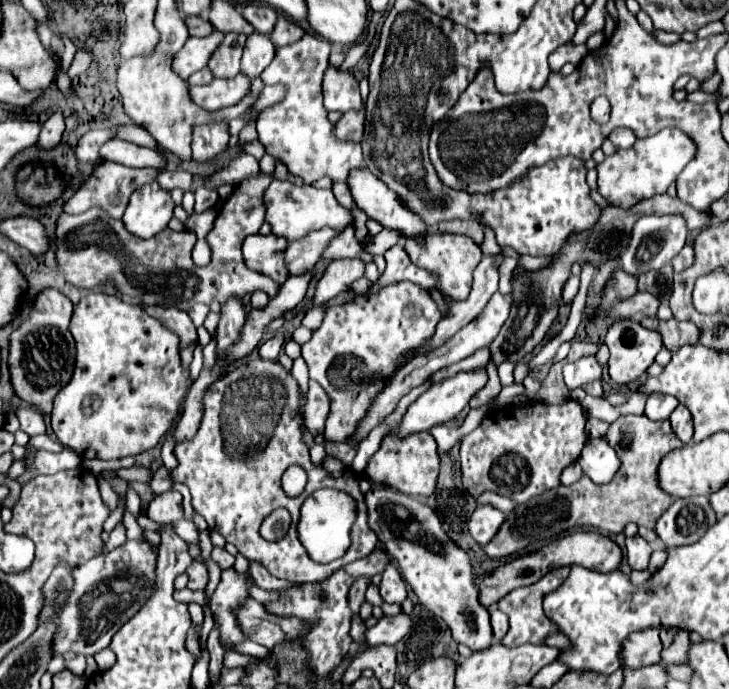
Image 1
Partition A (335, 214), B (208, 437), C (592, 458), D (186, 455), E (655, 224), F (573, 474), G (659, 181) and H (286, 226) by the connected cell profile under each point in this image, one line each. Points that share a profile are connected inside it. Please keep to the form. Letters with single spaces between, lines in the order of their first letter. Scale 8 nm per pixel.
A H
B D
C
E
F
G

